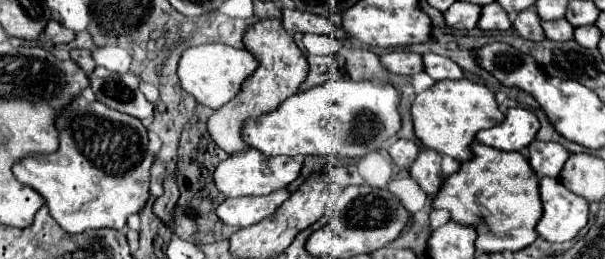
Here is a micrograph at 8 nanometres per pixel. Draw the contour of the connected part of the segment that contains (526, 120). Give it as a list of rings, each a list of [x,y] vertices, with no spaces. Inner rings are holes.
[[[514,107],[508,109],[506,119],[502,123],[492,129],[480,131],[476,135],[476,141],[500,151],[520,151],[534,141],[538,129],[540,121],[532,111],[524,107]]]

